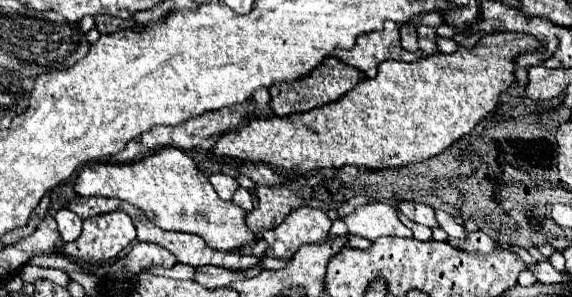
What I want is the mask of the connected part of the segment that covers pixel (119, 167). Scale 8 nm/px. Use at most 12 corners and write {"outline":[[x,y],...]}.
{"outline":[[172,146],[86,164],[80,196],[126,200],[162,230],[228,252],[258,242]]}

